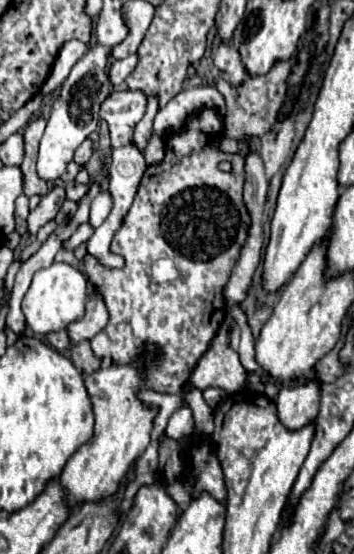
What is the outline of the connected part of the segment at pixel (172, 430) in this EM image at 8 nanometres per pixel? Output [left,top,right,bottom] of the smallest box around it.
[165,406,195,440]

